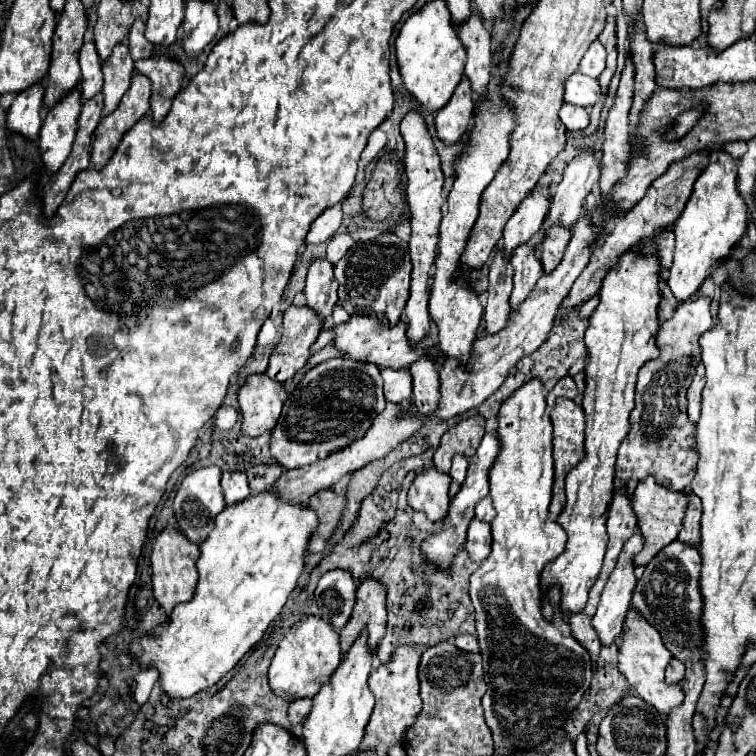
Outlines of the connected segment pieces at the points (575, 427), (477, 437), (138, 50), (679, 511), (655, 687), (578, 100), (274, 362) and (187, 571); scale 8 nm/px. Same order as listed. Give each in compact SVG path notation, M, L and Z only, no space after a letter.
M558 398L550 414L554 426L554 490L550 504L550 518L556 520L566 508L564 478L566 474L584 460L584 426L586 416L580 406L568 398Z
M472 416L472 418L458 422L454 428L450 428L442 436L442 442L434 454L434 466L440 472L450 472L452 458L456 454L472 458L474 452L478 450L482 436L484 436L484 418L482 416Z
M136 20L130 28L130 34L128 34L128 46L130 46L130 54L134 60L140 60L140 58L150 58L154 54L154 44L150 44L146 38L144 38L144 30L146 30L146 22L144 20Z
M648 476L646 480L638 482L638 488L634 490L634 512L638 516L638 526L644 536L644 548L640 554L636 554L634 564L648 564L652 556L656 556L666 544L674 542L678 538L678 532L682 530L682 520L686 514L686 504L688 504L688 492L676 492L672 488L666 488L654 480L654 476Z
M628 612L626 616L626 624L624 624L624 642L620 646L620 654L618 654L618 668L620 672L626 676L630 688L650 706L654 706L662 716L668 716L672 708L680 706L684 696L682 696L682 688L680 684L666 684L664 682L664 668L668 666L672 654L668 652L668 648L662 644L660 634L650 628L650 624L638 616L636 612Z
M574 72L568 80L566 80L566 92L564 92L564 100L568 104L576 104L576 106L594 106L600 98L600 84L596 78L590 76L582 76L580 72Z
M288 306L282 322L282 340L270 356L266 374L278 382L292 378L308 360L310 346L322 330L322 320L306 306Z
M164 528L152 546L152 590L164 612L170 616L176 604L188 602L194 596L194 584L198 584L196 562L200 558L200 546L192 544L180 530Z

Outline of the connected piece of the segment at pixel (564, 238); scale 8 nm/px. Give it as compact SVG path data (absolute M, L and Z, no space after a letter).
M554 226L546 232L546 238L540 246L540 262L546 272L554 272L554 268L560 264L562 260L562 252L566 250L566 244L570 240L570 230L562 228L562 226Z

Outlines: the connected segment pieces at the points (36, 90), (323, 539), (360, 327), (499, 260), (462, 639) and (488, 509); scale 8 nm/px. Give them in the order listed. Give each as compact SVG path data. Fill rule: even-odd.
M36 82L14 98L8 110L8 128L12 132L18 132L30 140L38 140L44 110L44 90L46 86Z
M322 490L318 494L314 494L310 498L310 508L316 510L320 524L316 528L316 532L312 534L310 540L310 548L308 552L316 554L316 552L324 552L330 536L334 534L334 528L338 526L338 520L342 518L342 510L346 508L346 498L336 494L334 490Z
M352 316L346 324L334 326L334 346L348 358L358 362L370 362L378 368L408 368L414 360L418 360L428 350L436 348L432 340L424 340L418 344L418 348L410 348L410 342L406 340L406 324L398 322L396 326L384 326L384 320L378 320L378 316Z
M500 250L496 252L496 258L490 264L490 286L486 294L486 306L484 306L484 330L488 334L500 332L508 324L510 316L510 292L512 292L512 266L508 260L502 258Z
M462 634L462 636L458 636L454 644L456 644L460 650L466 650L466 652L478 652L478 650L480 650L478 640L476 640L476 636L472 636L472 634Z
M490 496L482 498L482 500L476 504L476 518L478 518L478 520L484 520L484 522L492 522L494 516L496 516L496 512L494 512L494 506L492 506L492 498L490 498Z

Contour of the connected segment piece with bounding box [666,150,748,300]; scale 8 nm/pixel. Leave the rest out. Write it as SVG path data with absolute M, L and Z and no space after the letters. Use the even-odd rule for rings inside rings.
M716 150L710 154L706 168L700 172L694 192L682 212L674 222L676 250L674 264L668 270L666 282L672 294L678 300L688 300L700 288L710 270L718 264L720 258L728 256L732 246L736 246L746 232L746 204L736 186L738 180L738 160L732 158L726 150Z

